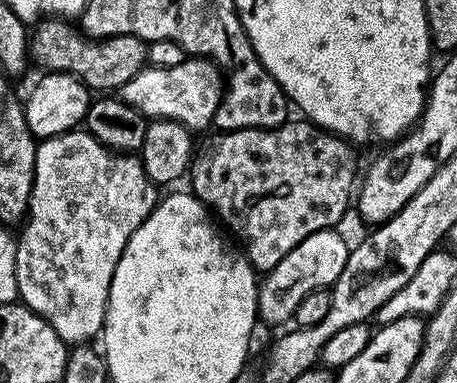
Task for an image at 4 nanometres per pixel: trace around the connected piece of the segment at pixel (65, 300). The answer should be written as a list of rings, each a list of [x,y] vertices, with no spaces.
[[[83,128],[43,139],[36,147],[34,188],[28,216],[16,243],[16,292],[19,301],[46,319],[63,342],[91,343],[91,338],[95,334],[97,337],[104,329],[114,268],[118,268],[118,260],[130,236],[134,236],[142,220],[150,216],[157,201],[158,187],[144,175],[139,157],[109,150]]]

